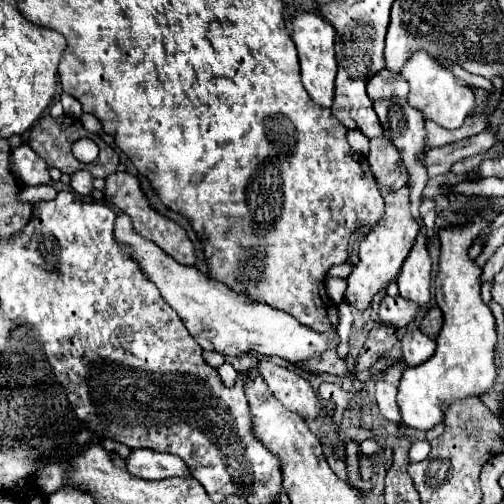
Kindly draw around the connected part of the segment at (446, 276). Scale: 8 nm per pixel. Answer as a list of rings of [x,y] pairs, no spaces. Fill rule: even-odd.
[[[477,214],[467,226],[451,226],[443,228],[437,232],[441,240],[441,256],[439,256],[439,272],[435,276],[435,302],[443,312],[443,328],[435,340],[437,348],[435,354],[413,368],[407,368],[401,376],[399,382],[399,392],[397,392],[397,404],[401,410],[401,424],[417,428],[417,430],[431,430],[435,424],[441,422],[441,402],[457,402],[467,396],[481,396],[495,384],[495,318],[489,310],[489,306],[481,300],[481,268],[475,264],[475,260],[469,258],[469,248],[471,244],[479,238],[479,234],[491,226],[489,220],[479,218]]]

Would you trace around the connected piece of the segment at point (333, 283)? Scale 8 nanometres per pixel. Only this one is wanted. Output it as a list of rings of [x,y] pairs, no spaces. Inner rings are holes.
[[[327,278],[327,294],[337,302],[341,304],[341,298],[343,298],[343,290],[347,288],[347,282],[343,278]]]

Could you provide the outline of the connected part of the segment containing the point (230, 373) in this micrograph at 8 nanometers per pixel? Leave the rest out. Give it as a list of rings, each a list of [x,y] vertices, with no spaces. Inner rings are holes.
[[[223,364],[217,372],[219,372],[221,382],[223,382],[223,384],[227,384],[227,388],[231,388],[231,386],[233,386],[233,382],[237,382],[237,372],[235,372],[235,368],[233,368],[231,364]]]

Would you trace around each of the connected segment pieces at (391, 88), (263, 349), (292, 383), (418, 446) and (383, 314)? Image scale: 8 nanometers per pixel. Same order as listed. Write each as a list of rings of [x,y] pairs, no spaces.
[[[387,68],[375,74],[367,84],[367,94],[373,102],[377,100],[395,100],[395,98],[407,98],[409,84],[399,76],[389,72]]]
[[[117,214],[113,234],[117,236],[117,244],[129,254],[129,258],[137,260],[141,272],[145,272],[145,278],[159,288],[163,300],[169,302],[173,310],[177,310],[185,328],[203,350],[219,352],[223,356],[257,352],[263,356],[279,356],[289,362],[307,360],[327,350],[327,338],[299,324],[293,316],[267,304],[251,304],[245,296],[235,294],[225,284],[201,274],[195,266],[183,266],[175,262],[155,242],[139,236],[133,230],[131,218],[127,214]]]
[[[265,360],[259,362],[259,372],[265,378],[273,396],[283,406],[299,412],[305,420],[317,418],[321,404],[319,404],[313,388],[309,386],[309,382],[305,378],[301,378],[299,374],[295,374],[287,368],[281,368],[273,362],[265,362]]]
[[[425,439],[423,441],[416,441],[411,445],[409,450],[410,462],[418,462],[427,458],[431,451],[429,442]]]
[[[383,296],[379,304],[379,318],[393,324],[395,328],[405,328],[413,324],[413,320],[419,316],[419,304],[405,300],[401,296]]]

